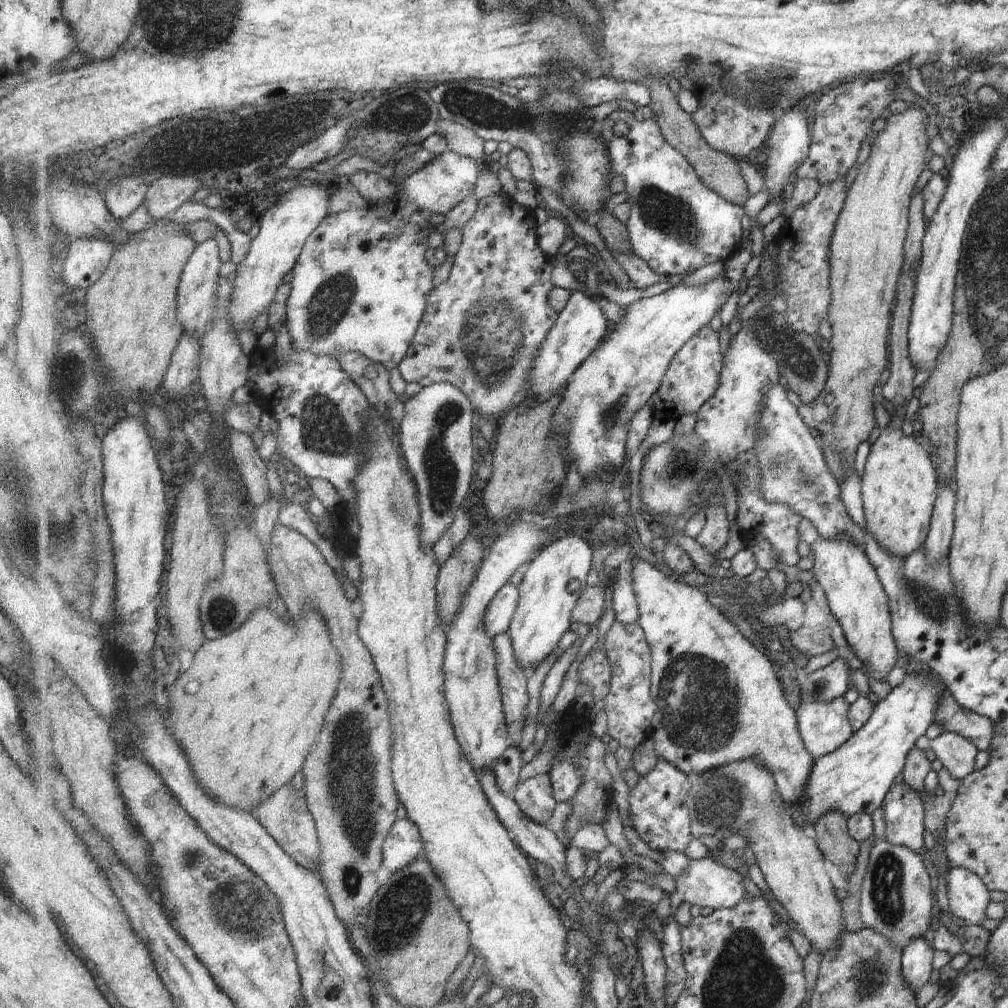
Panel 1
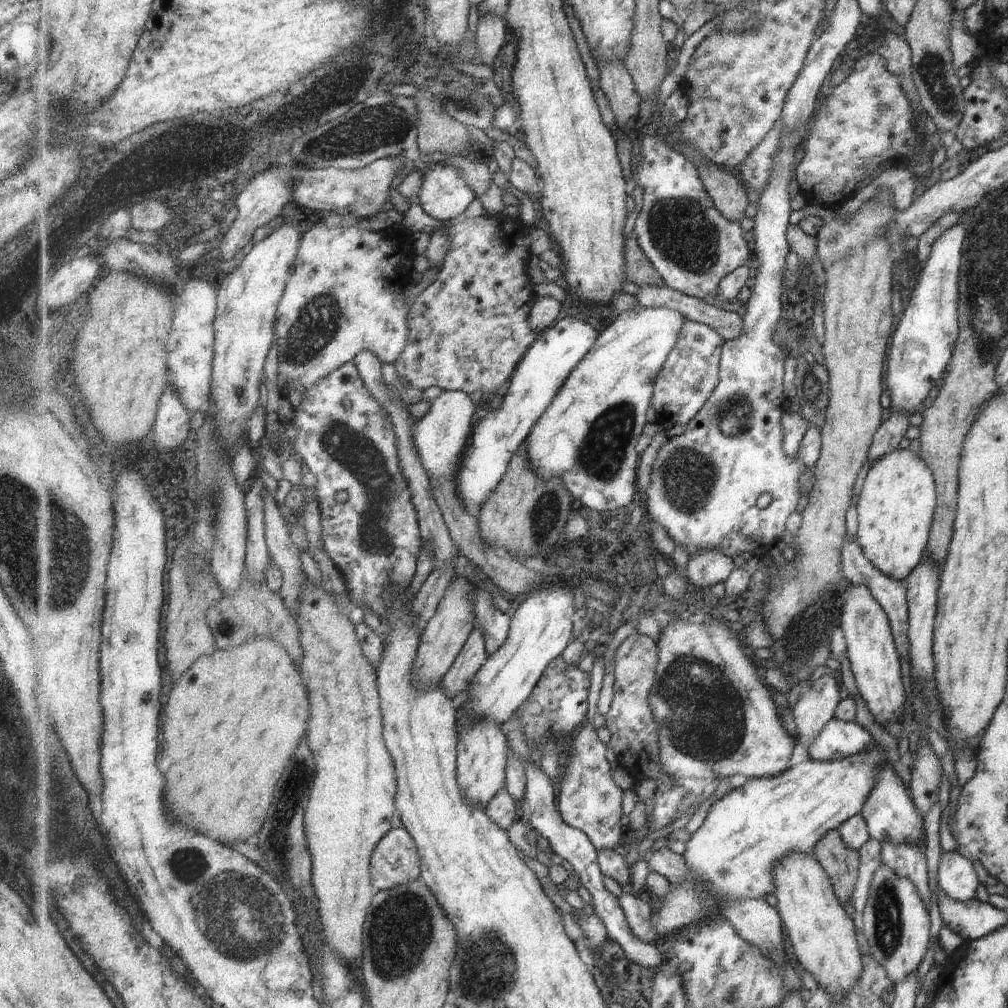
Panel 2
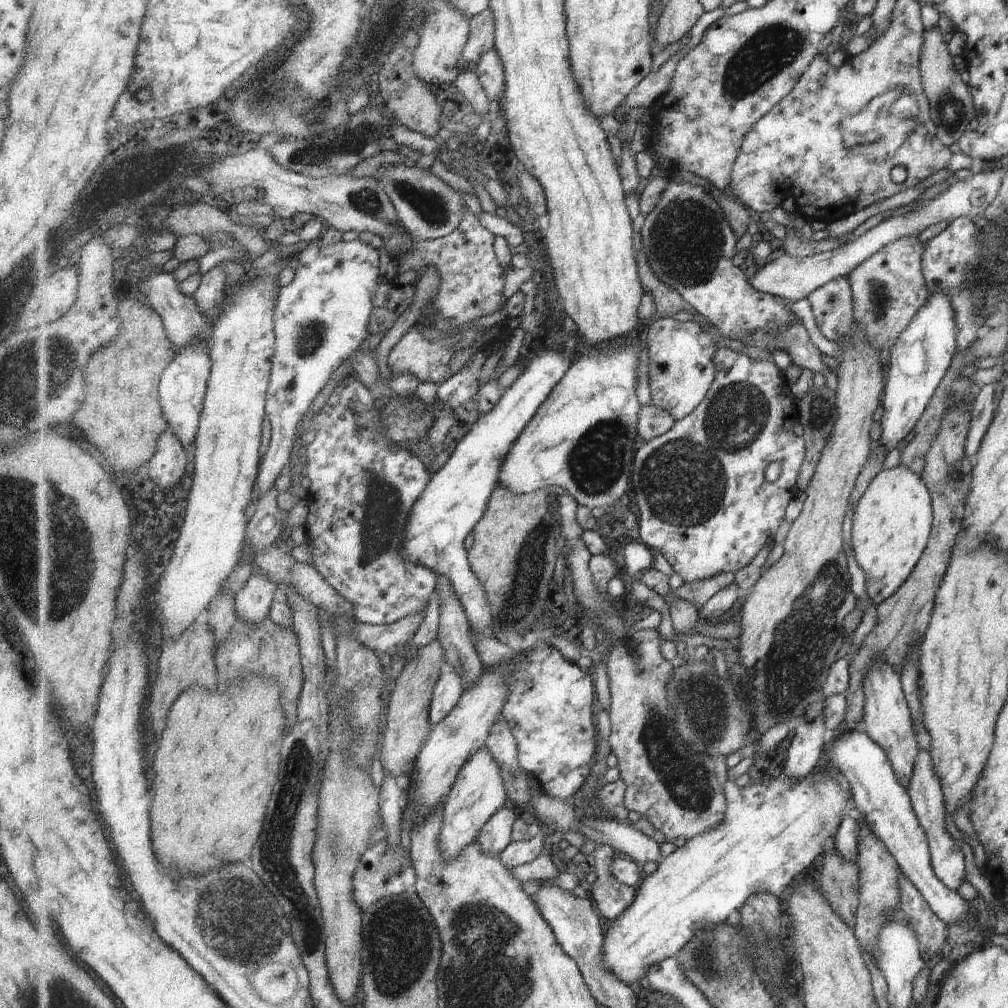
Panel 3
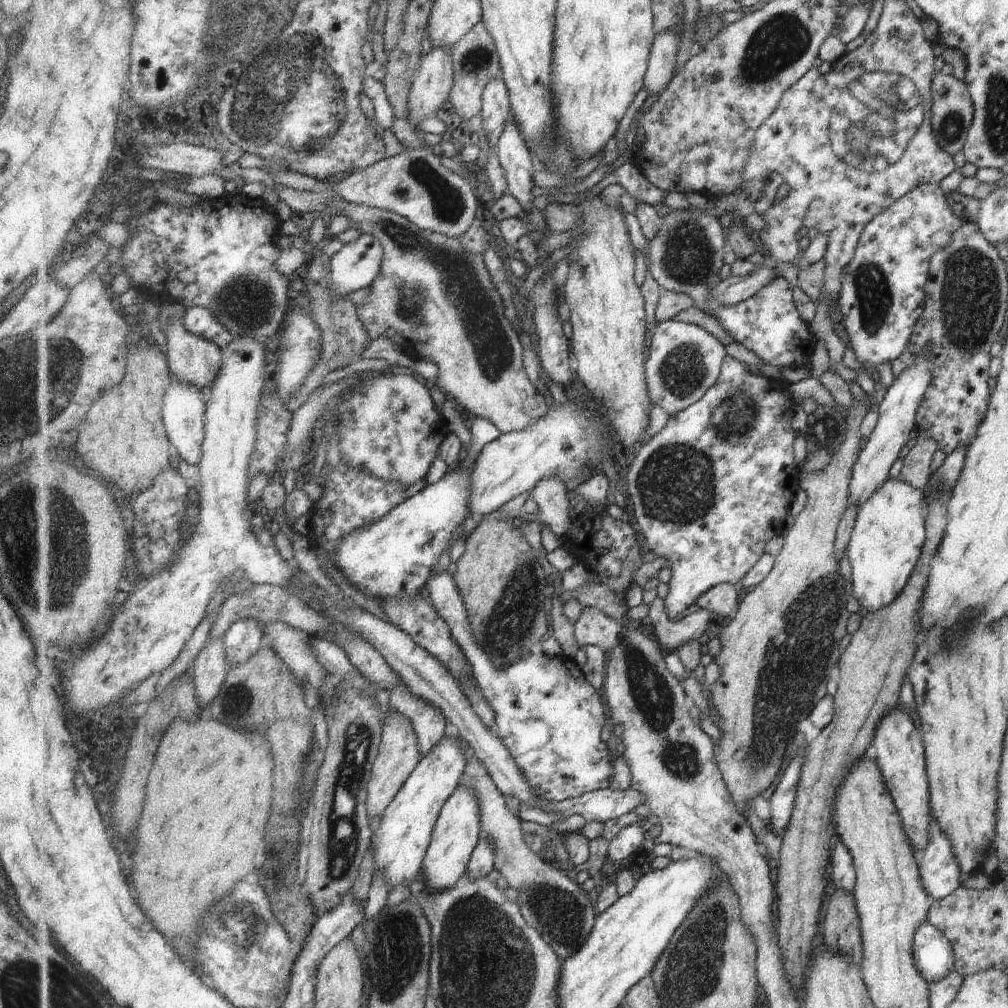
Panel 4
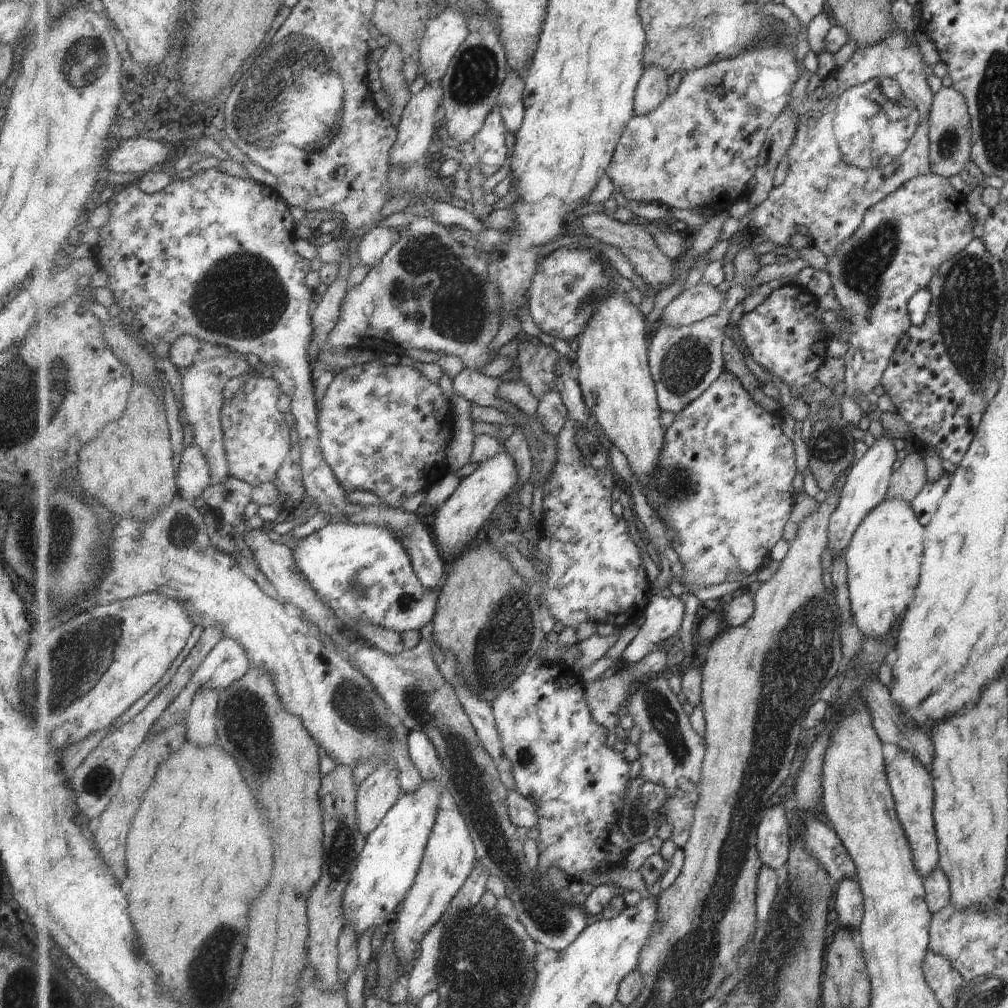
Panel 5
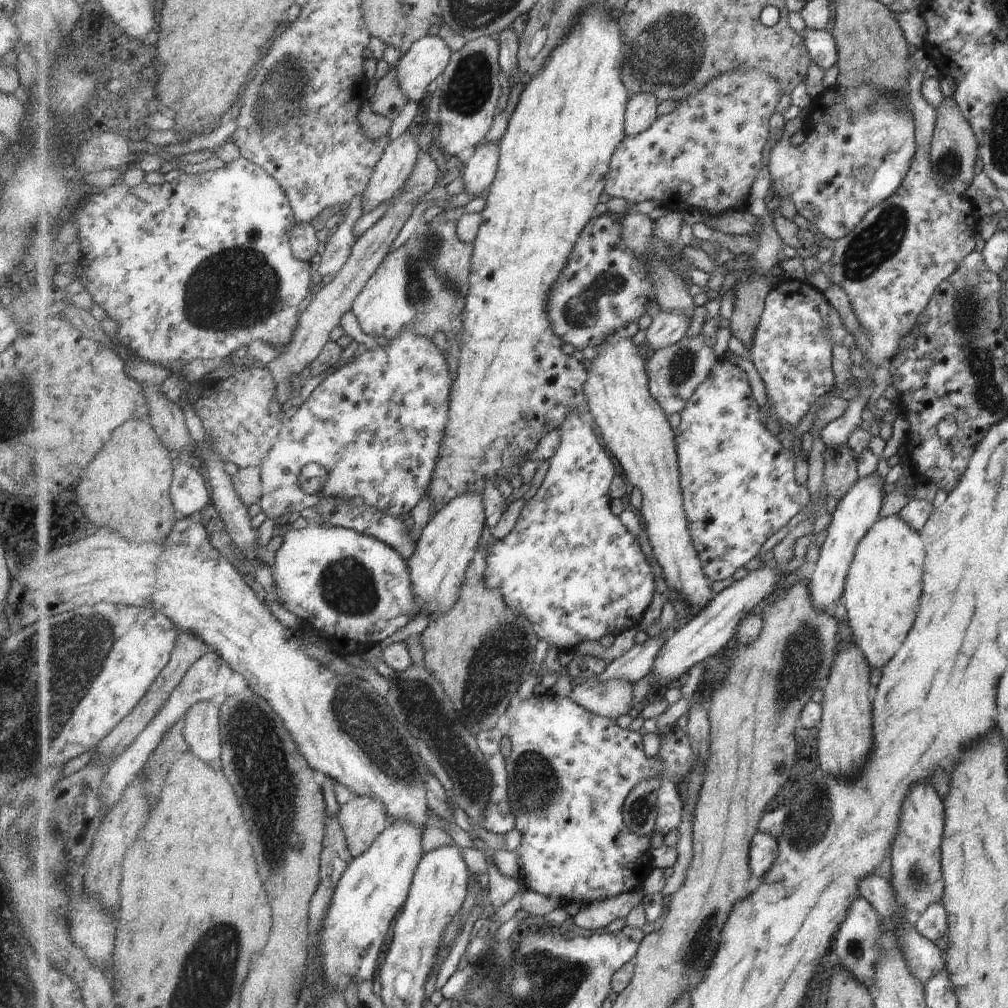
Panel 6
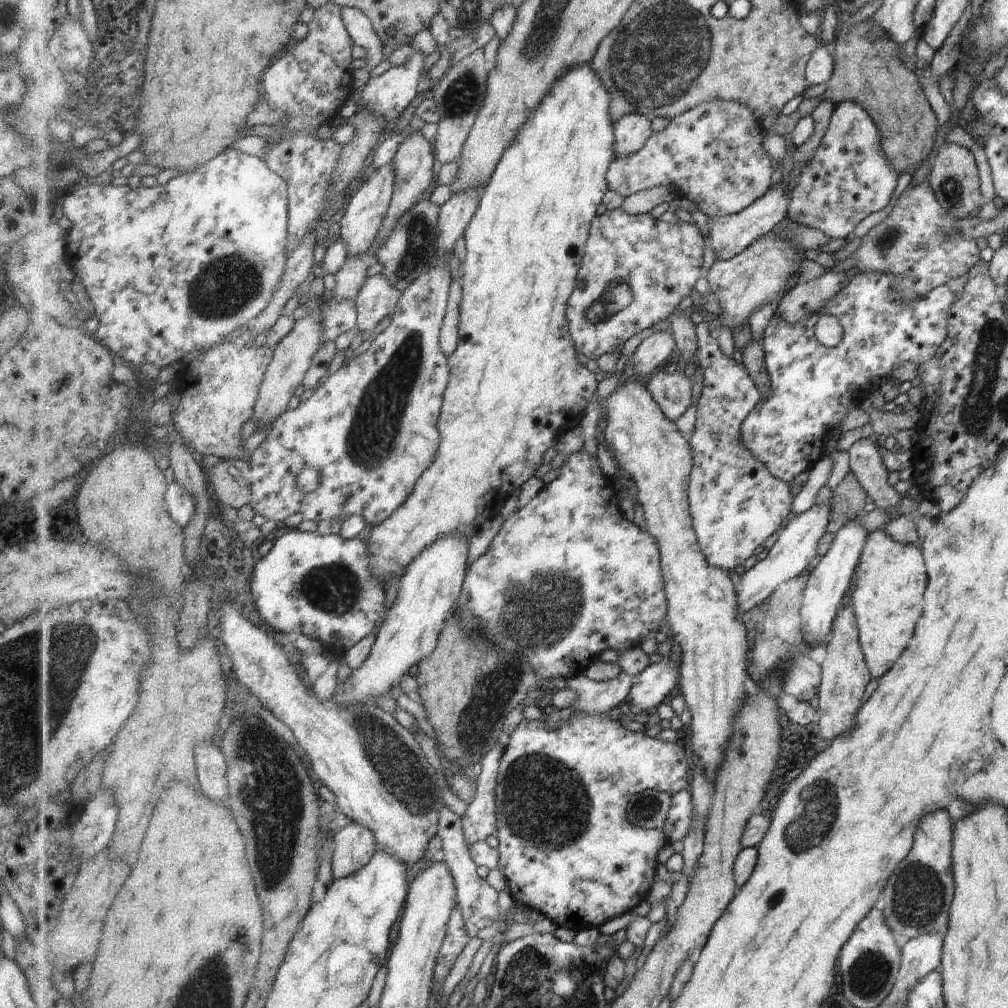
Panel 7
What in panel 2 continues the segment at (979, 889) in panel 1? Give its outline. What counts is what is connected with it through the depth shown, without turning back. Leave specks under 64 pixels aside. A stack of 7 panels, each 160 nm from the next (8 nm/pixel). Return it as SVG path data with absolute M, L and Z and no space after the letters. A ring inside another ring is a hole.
M942 851L937 862L937 884L949 898L959 902L975 899L978 885L971 863L955 851Z

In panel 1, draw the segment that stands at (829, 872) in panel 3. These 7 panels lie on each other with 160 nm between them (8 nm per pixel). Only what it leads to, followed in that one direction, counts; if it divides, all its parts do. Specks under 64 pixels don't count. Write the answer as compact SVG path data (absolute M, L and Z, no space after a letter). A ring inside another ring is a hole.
M830 811L820 818L812 832L824 857L847 880L856 868L860 843L848 833L847 820L843 814Z

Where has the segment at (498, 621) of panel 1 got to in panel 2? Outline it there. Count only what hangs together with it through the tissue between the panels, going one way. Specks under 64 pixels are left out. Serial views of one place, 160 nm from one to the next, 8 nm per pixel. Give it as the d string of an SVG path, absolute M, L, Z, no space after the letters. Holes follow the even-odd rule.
M475 628L465 643L460 656L453 663L452 669L443 677L442 689L445 694L457 701L487 662L488 655L484 634Z

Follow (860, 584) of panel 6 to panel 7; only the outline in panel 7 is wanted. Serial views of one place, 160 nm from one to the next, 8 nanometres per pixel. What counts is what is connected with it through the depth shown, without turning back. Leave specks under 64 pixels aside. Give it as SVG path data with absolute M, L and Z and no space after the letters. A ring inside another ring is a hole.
M881 529L868 532L867 540L863 544L860 562L856 565L851 589L847 599L852 604L855 614L860 649L863 651L864 661L867 663L869 674L878 679L883 676L895 658L905 650L907 640L913 632L917 618L921 616L923 606L923 590L925 590L925 568L923 568L922 554L917 545L902 545L889 538Z

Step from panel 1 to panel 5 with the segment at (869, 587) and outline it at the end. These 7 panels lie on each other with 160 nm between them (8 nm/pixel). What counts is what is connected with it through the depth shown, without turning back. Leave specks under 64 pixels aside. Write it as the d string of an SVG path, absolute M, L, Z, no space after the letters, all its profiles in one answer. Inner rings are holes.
M898 750L893 762L886 767L889 786L892 787L894 811L905 835L913 868L922 878L938 866L936 836L932 819L932 784L926 768L905 751Z

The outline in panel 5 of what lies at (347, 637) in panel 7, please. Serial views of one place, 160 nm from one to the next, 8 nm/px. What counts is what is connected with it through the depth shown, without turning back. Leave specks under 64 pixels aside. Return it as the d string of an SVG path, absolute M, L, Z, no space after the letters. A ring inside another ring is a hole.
M345 521L329 522L324 527L316 530L313 534L307 535L300 540L300 543L296 546L296 549L292 550L297 568L300 569L301 574L308 580L308 583L313 587L313 590L318 594L318 599L324 602L335 613L335 616L344 624L347 629L351 631L356 630L356 625L361 621L373 625L377 625L386 629L394 630L398 633L404 633L410 630L426 631L436 614L436 608L438 607L439 594L433 594L431 590L425 588L420 582L419 576L414 569L412 558L410 554L403 546L403 543L396 537L396 533L393 533L386 527L380 527L377 525L366 524L353 524Z

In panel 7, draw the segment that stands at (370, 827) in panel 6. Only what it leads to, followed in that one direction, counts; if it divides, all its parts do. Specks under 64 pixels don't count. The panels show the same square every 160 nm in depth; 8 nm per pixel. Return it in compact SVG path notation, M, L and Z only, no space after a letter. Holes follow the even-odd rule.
M355 821L340 828L333 839L331 868L335 880L364 869L379 850L375 833Z

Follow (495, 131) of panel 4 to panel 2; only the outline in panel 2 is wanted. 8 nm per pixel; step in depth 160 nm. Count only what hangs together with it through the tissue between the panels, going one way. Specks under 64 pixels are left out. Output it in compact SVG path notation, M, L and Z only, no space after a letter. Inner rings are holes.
M481 15L476 36L480 63L488 65L492 65L493 60L501 55L503 46L508 44L510 39L505 18L495 15Z

